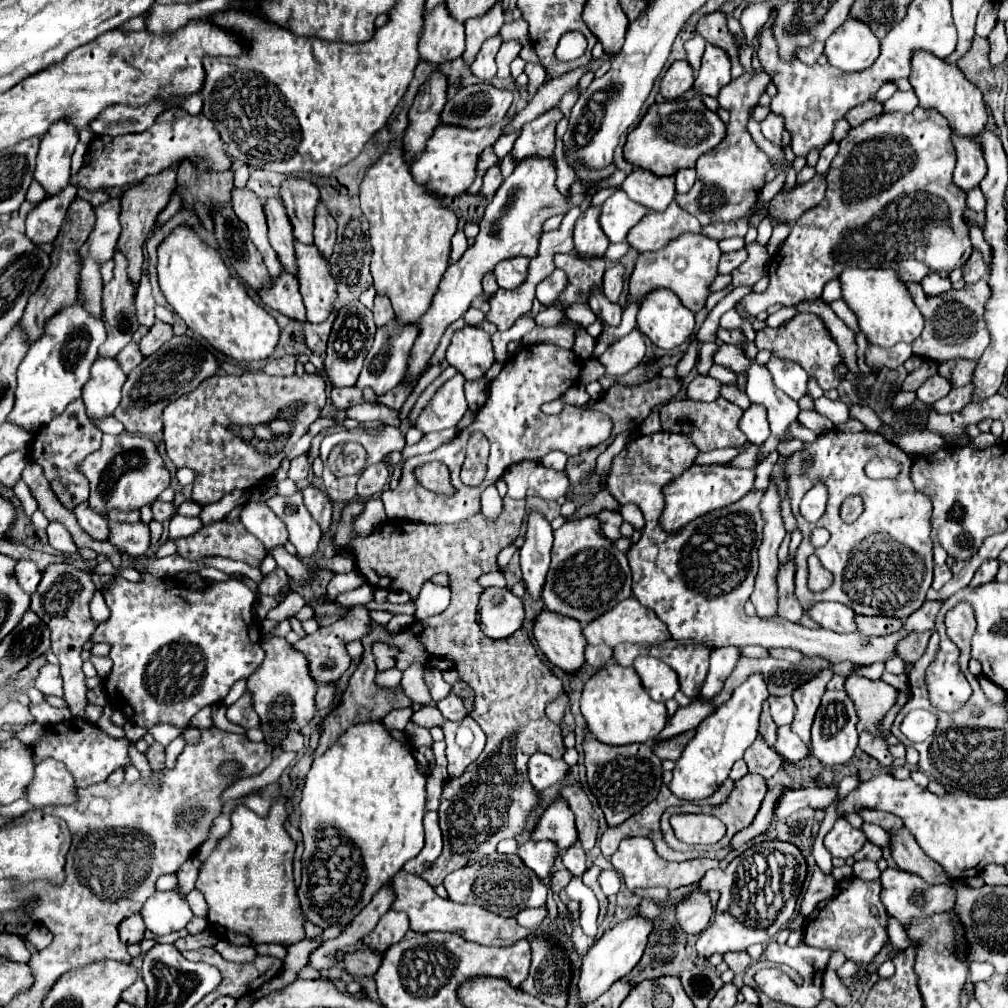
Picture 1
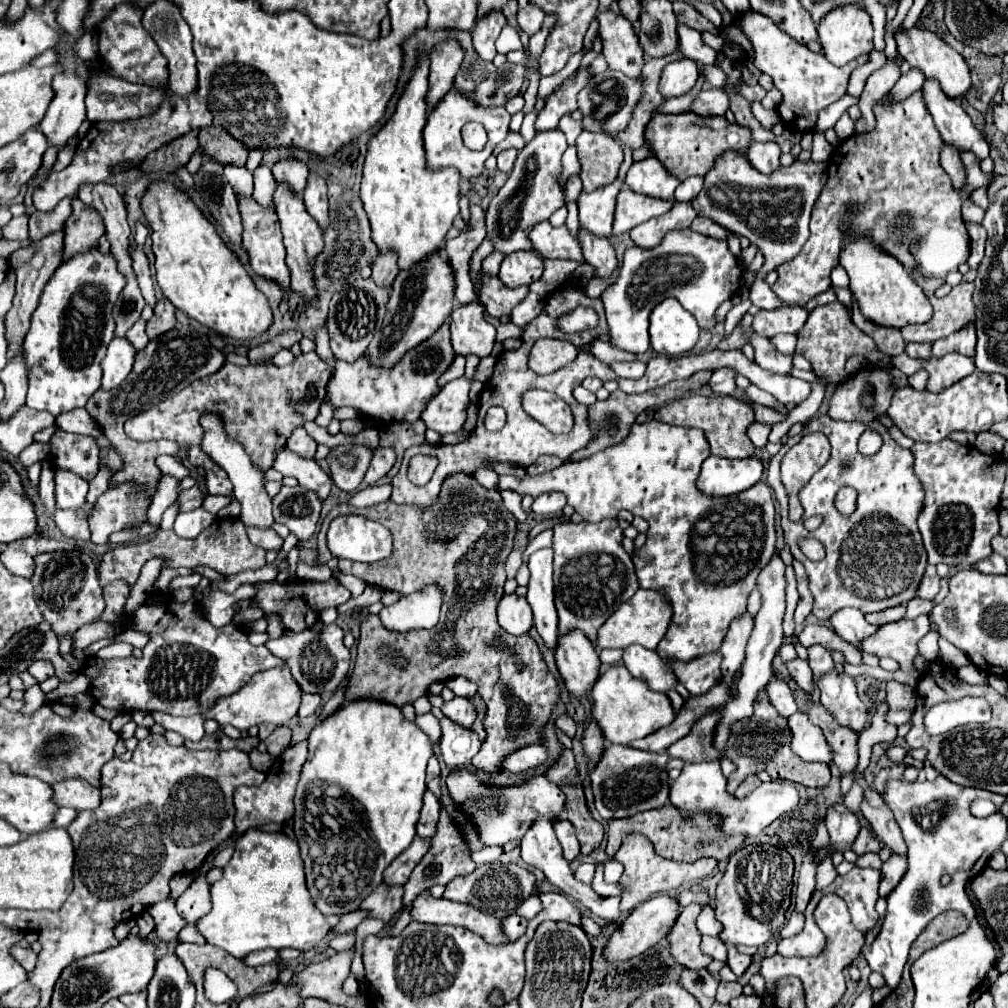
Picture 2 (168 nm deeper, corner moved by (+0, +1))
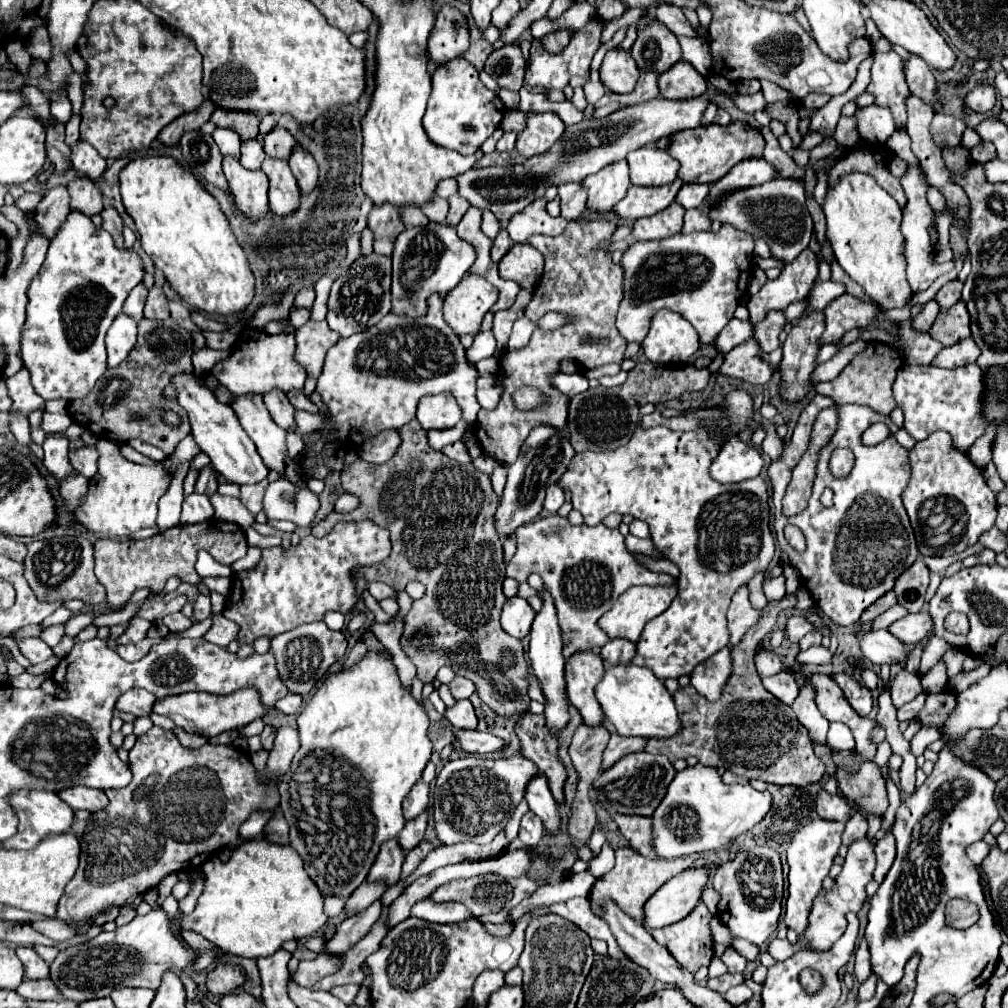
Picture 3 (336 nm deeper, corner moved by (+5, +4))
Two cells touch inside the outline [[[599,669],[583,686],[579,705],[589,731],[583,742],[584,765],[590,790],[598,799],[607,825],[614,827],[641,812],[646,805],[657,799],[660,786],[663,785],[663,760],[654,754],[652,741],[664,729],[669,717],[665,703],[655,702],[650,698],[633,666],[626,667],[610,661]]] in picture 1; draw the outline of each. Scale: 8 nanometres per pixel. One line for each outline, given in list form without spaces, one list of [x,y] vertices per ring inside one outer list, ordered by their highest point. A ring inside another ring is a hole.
[[[610,661],[599,669],[583,686],[579,705],[589,734],[611,746],[652,743],[669,718],[665,703],[650,698],[633,666]]]
[[[588,734],[583,742],[583,749],[587,783],[592,794],[598,799],[609,827],[622,824],[657,799],[660,786],[663,785],[663,760],[654,754],[652,743],[611,746]]]

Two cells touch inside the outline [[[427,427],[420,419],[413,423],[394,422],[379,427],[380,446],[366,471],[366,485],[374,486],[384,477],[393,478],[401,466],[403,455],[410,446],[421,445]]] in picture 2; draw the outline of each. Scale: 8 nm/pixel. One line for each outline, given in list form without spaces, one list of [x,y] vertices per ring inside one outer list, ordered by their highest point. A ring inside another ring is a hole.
[[[420,419],[413,423],[394,422],[379,427],[379,445],[392,448],[395,454],[394,466],[388,472],[388,478],[397,475],[403,455],[410,446],[423,444],[426,429],[426,424]]]
[[[378,446],[373,454],[373,459],[370,462],[366,471],[364,481],[366,485],[374,486],[378,481],[387,477],[388,472],[394,466],[395,454],[392,448]]]

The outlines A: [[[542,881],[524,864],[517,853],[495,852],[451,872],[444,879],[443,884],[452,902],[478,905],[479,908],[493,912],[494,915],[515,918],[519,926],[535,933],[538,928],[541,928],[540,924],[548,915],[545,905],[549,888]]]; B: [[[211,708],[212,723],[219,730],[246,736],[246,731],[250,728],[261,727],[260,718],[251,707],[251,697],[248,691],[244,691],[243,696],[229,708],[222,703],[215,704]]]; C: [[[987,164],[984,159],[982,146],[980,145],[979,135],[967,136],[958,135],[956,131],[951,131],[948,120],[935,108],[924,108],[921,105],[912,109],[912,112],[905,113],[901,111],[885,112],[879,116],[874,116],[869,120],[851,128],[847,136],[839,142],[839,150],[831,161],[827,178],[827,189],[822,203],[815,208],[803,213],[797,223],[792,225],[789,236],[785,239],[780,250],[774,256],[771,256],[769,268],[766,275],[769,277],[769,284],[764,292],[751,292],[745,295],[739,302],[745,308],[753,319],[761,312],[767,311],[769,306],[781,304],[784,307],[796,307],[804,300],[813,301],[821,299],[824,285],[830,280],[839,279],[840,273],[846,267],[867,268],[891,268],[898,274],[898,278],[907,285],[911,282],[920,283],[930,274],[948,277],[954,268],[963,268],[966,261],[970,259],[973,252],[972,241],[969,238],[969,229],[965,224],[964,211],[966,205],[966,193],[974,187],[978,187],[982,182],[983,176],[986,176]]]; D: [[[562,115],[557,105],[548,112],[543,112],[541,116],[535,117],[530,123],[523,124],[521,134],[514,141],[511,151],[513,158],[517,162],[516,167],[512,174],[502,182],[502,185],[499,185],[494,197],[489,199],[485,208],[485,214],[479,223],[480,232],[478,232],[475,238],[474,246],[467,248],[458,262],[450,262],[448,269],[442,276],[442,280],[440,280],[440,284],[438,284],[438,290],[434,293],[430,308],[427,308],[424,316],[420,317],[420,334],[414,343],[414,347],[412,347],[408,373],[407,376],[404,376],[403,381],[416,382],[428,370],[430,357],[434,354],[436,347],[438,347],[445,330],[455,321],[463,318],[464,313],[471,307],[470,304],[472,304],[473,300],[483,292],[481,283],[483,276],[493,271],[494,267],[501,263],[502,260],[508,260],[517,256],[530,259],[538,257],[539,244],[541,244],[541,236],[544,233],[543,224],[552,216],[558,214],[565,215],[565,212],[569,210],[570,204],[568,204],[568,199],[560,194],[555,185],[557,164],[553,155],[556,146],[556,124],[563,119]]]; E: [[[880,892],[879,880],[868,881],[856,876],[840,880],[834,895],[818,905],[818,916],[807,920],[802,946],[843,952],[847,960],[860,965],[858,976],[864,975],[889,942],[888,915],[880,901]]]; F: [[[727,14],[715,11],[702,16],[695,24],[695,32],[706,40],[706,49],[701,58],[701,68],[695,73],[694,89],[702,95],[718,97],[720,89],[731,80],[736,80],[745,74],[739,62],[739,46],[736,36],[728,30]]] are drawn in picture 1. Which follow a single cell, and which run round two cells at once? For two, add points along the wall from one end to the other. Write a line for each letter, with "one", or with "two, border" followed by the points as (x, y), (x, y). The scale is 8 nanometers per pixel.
A: two, border (544, 906), (522, 909), (514, 917)
B: two, border (227, 708), (224, 713), (225, 716), (246, 730)
C: two, border (951, 131), (949, 139), (956, 157), (952, 180), (966, 191)
D: two, border (552, 155), (527, 155), (516, 161)
E: one
F: two, border (707, 43), (717, 45), (728, 57), (731, 79)

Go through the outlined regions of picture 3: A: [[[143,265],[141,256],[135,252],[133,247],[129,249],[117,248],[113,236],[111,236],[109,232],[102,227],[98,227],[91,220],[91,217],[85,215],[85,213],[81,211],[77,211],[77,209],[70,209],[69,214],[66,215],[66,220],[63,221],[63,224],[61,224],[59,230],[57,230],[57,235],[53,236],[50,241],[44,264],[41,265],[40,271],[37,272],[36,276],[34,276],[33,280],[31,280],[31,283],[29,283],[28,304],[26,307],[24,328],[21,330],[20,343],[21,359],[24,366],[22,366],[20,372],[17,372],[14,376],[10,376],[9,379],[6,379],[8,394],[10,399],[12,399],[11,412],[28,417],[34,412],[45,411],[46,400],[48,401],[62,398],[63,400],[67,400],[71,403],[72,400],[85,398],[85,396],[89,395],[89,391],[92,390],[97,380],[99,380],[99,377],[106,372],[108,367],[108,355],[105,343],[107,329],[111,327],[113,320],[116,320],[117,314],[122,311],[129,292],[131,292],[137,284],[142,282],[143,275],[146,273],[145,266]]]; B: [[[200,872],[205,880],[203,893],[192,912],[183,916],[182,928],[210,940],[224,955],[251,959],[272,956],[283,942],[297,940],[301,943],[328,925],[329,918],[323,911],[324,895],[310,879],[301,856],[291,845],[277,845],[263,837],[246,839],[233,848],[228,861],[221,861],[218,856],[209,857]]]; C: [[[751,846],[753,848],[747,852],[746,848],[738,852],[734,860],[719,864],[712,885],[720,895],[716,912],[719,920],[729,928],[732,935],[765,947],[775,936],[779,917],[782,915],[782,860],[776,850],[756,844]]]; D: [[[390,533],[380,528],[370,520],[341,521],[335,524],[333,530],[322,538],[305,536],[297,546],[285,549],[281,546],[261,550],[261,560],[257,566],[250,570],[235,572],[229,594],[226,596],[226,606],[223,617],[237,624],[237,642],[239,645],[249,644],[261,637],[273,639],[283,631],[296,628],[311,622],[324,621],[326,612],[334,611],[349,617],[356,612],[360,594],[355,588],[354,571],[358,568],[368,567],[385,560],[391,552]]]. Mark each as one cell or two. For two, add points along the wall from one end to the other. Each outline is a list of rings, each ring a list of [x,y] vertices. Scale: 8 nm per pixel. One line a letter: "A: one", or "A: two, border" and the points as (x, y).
A: two, border (25, 365), (32, 388), (45, 400)
B: one
C: one
D: one

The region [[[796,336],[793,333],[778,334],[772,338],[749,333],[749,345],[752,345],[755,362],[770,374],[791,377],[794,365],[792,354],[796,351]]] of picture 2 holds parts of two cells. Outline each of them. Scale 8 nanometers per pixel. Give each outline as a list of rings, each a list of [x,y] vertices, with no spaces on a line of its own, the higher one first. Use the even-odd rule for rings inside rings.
[[[752,331],[749,333],[749,345],[753,347],[755,362],[760,368],[765,369],[770,374],[791,377],[794,367],[792,357],[779,353],[769,342],[769,338]]]
[[[793,333],[778,334],[769,338],[769,342],[783,355],[792,356],[796,351],[796,336]]]

